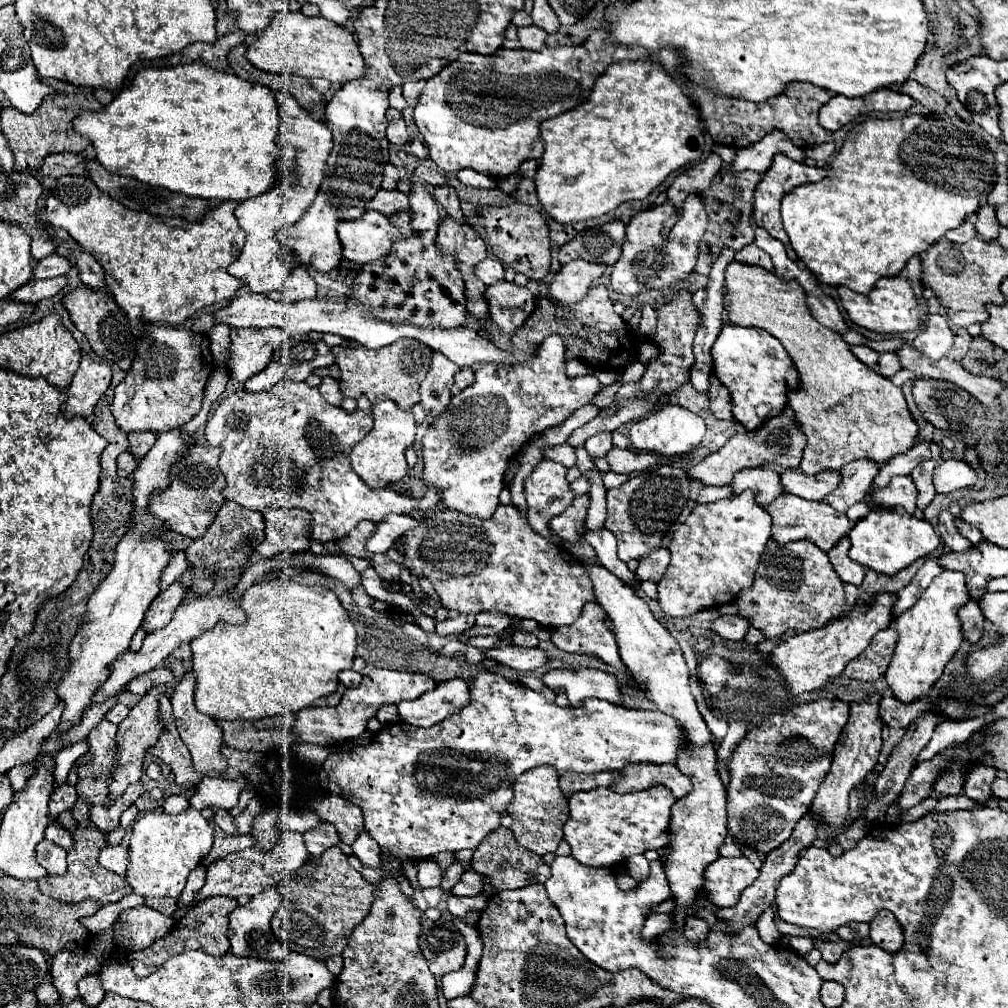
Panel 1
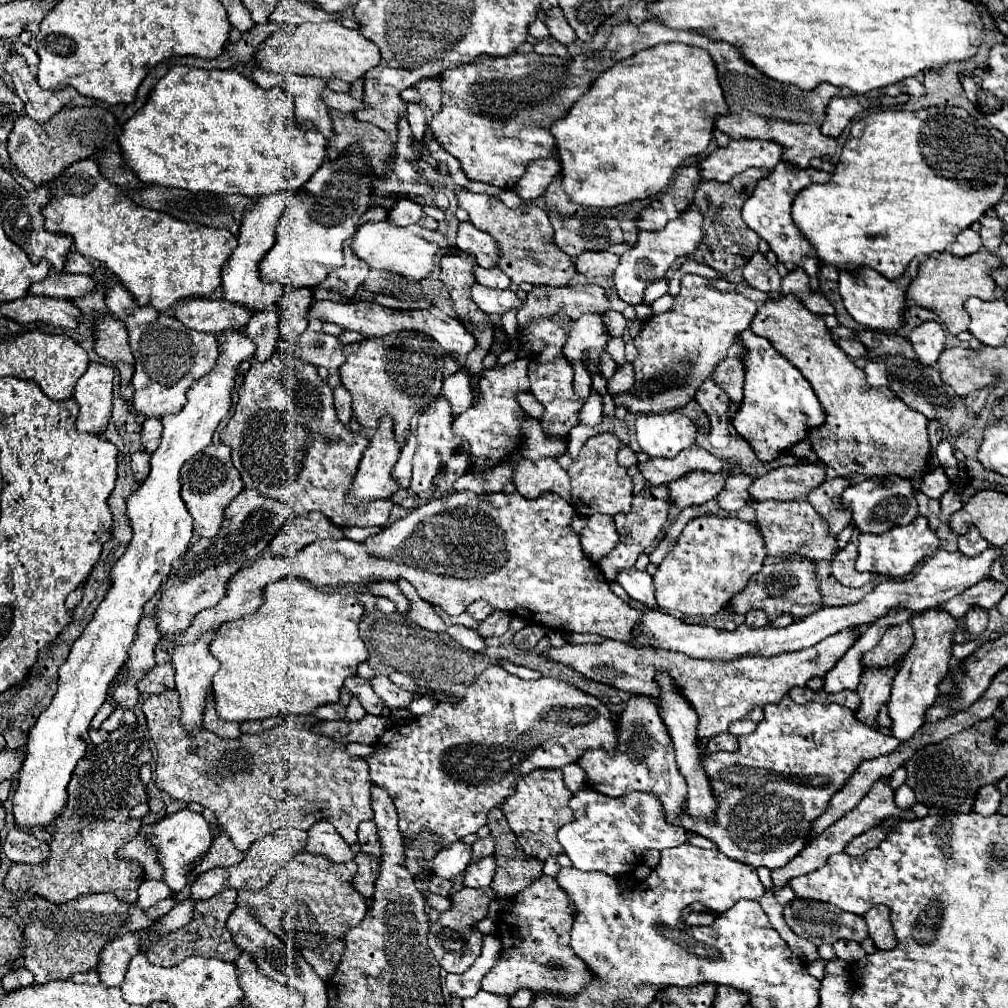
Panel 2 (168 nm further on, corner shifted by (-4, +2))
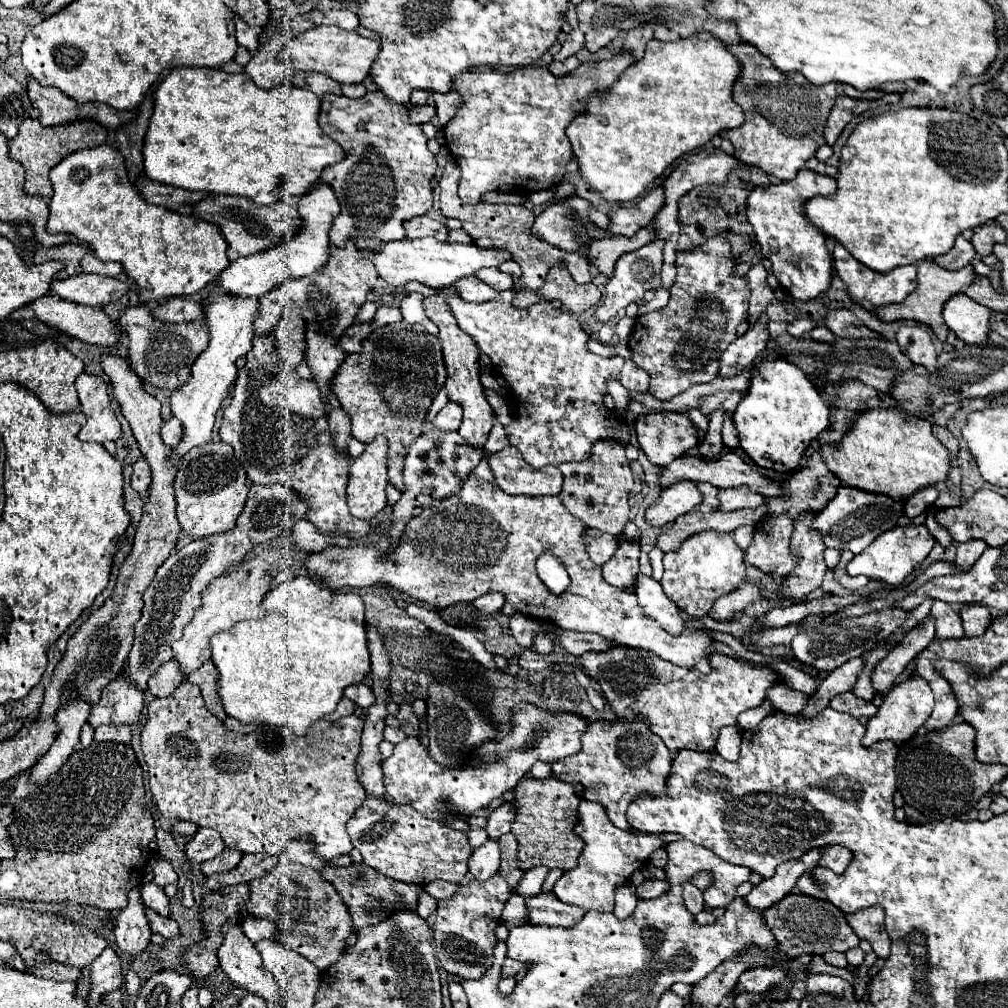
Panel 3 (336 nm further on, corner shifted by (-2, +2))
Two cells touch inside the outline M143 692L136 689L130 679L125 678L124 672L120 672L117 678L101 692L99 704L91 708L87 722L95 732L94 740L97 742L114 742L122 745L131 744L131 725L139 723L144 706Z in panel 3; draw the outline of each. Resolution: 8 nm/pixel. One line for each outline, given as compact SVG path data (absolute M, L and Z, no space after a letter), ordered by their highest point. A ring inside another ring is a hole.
M122 671L104 687L99 704L91 708L87 722L93 729L101 725L135 725L141 719L143 695Z
M101 725L94 730L94 740L97 742L114 742L122 745L131 744L131 729L129 725Z

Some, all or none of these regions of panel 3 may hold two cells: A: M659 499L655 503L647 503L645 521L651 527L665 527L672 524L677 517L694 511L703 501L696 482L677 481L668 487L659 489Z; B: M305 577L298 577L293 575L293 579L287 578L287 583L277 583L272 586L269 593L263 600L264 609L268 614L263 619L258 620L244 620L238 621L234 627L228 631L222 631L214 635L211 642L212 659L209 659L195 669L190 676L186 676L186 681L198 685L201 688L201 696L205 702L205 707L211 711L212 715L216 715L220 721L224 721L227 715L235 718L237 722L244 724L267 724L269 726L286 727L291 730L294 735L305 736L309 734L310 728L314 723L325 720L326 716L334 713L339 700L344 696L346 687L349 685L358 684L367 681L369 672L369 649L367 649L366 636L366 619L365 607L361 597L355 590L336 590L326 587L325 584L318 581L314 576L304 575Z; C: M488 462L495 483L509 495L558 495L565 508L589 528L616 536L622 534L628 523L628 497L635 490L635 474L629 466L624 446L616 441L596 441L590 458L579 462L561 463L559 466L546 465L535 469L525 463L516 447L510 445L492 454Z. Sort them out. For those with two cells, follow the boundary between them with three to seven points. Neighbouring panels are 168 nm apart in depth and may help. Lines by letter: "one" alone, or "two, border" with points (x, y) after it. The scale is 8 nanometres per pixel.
A: one
B: two, border (212, 659), (212, 663), (218, 673), (217, 691), (219, 700), (227, 714)
C: two, border (558, 466), (563, 478), (559, 495)

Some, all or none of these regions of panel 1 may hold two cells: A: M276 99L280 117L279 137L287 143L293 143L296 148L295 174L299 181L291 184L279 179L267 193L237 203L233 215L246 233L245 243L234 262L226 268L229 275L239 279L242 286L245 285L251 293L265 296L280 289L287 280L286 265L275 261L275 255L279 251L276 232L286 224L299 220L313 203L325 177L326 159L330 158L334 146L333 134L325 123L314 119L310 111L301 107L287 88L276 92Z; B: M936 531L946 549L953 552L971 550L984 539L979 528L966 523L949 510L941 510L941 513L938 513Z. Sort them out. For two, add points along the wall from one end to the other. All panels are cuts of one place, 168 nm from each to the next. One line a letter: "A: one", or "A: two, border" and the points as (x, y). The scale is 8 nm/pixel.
A: one
B: two, border (956, 517), (954, 519), (956, 528), (973, 545)

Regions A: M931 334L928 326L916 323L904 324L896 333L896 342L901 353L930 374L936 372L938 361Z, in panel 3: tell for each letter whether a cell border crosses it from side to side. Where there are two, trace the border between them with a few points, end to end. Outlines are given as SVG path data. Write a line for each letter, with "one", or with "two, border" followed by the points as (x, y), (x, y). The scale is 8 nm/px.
A: one

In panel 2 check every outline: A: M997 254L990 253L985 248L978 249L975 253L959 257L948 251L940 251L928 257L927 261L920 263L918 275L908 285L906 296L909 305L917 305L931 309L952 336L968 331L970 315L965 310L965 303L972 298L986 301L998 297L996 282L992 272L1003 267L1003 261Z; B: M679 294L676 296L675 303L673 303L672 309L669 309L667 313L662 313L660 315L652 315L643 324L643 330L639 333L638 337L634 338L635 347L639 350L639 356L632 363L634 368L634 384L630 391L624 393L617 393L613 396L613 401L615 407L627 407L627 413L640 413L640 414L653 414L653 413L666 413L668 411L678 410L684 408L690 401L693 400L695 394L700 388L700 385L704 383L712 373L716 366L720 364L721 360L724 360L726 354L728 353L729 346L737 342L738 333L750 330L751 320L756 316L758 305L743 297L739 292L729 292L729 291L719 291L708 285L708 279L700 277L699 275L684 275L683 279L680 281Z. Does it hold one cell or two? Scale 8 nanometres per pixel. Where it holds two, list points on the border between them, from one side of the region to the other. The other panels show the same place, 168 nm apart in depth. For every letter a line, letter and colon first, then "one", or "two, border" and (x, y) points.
A: one
B: one

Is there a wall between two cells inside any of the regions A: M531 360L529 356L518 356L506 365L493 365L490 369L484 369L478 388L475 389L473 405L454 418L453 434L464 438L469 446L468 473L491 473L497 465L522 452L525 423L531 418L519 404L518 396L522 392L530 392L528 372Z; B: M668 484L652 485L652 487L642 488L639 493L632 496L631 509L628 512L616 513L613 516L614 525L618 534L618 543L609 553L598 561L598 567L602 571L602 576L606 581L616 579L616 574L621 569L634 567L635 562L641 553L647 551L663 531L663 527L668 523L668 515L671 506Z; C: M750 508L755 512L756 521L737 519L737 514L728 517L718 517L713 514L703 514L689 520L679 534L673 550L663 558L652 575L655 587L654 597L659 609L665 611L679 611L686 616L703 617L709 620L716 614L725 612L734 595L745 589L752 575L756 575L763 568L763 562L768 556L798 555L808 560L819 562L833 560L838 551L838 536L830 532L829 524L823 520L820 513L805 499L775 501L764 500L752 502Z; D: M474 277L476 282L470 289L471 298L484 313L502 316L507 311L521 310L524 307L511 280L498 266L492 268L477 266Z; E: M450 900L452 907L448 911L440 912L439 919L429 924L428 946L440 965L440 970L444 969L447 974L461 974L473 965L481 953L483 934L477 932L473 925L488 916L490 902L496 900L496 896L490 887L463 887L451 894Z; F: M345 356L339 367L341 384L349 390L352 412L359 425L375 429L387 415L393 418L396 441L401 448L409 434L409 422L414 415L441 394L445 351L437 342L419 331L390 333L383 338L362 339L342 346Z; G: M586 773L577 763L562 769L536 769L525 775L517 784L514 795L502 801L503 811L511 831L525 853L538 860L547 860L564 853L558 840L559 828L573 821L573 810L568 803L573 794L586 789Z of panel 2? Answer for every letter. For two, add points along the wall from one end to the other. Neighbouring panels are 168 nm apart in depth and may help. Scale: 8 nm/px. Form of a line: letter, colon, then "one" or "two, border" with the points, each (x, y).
A: one
B: one
C: two, border (756, 521), (755, 523), (761, 530), (765, 552), (768, 555)
D: two, border (476, 282), (499, 289), (512, 287)
E: one
F: one
G: two, border (561, 770), (564, 784), (574, 793)

